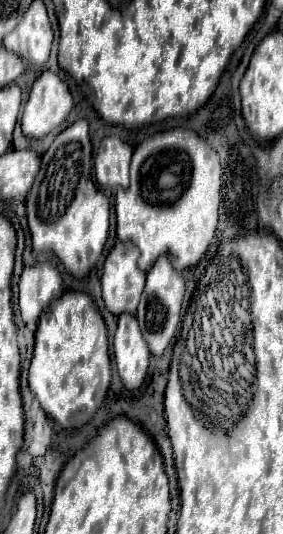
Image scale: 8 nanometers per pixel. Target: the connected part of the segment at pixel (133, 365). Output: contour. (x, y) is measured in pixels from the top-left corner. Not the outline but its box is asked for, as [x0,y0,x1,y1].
[114,314,150,390]

